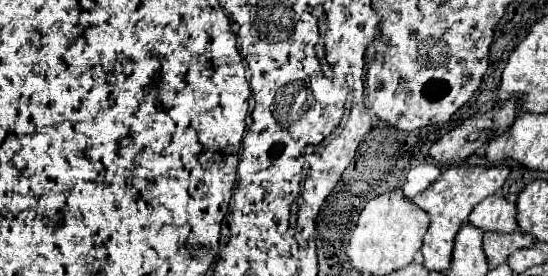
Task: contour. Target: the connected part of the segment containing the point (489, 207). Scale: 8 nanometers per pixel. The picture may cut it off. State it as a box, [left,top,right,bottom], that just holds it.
[468,193,516,233]

